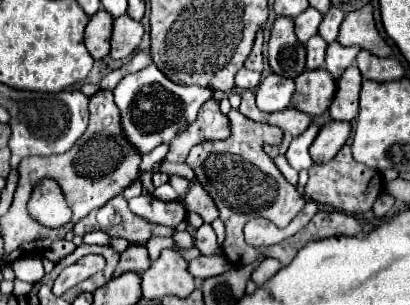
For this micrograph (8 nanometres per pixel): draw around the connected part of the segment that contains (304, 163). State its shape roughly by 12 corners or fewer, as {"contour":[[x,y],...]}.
{"contour":[[314,122],[290,143],[286,157],[296,171],[310,169],[314,161],[308,147],[319,126]]}

